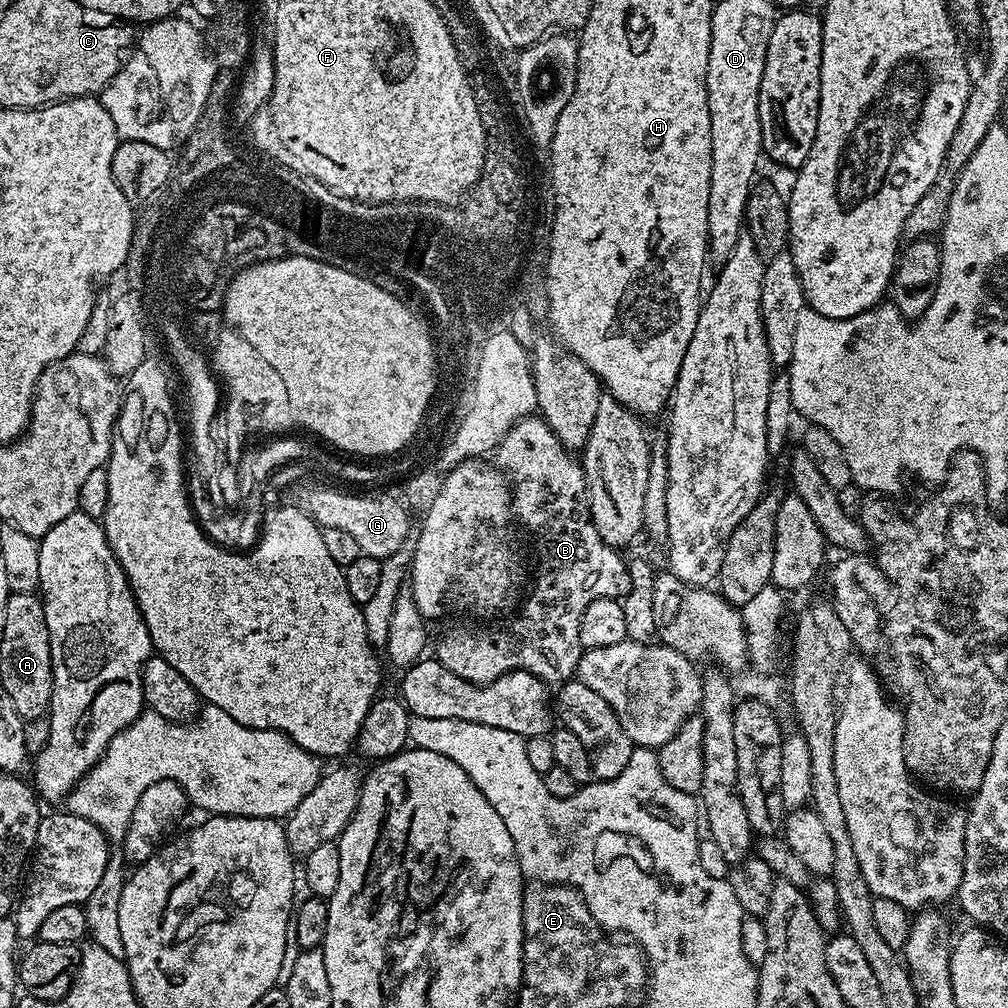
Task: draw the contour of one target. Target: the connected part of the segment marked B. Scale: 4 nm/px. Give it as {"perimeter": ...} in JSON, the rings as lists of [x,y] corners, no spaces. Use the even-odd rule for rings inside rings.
{"perimeter":[[[536,414],[517,421],[494,449],[494,463],[507,476],[512,489],[513,517],[521,529],[524,527],[532,535],[532,544],[536,547],[536,577],[533,580],[531,577],[530,591],[522,607],[515,613],[516,620],[509,622],[505,632],[441,634],[434,652],[435,659],[466,682],[484,685],[510,671],[529,671],[552,686],[573,679],[582,651],[578,626],[582,622],[582,614],[586,614],[586,606],[598,598],[622,598],[630,590],[630,574],[625,557],[620,557],[623,555],[611,548],[602,534],[598,534],[588,509],[588,479],[584,476],[584,466],[577,457],[575,460],[572,456],[575,455],[562,446],[562,442],[558,442],[554,430],[550,430],[548,423]]]}

